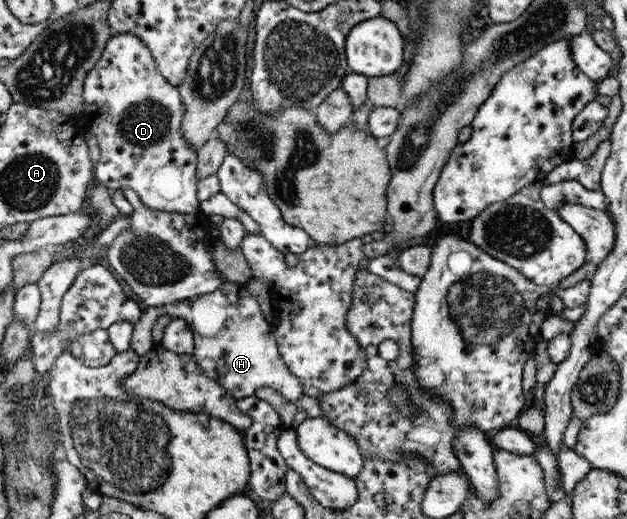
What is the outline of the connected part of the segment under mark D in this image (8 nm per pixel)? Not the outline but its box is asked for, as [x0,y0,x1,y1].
[83,33,200,214]

